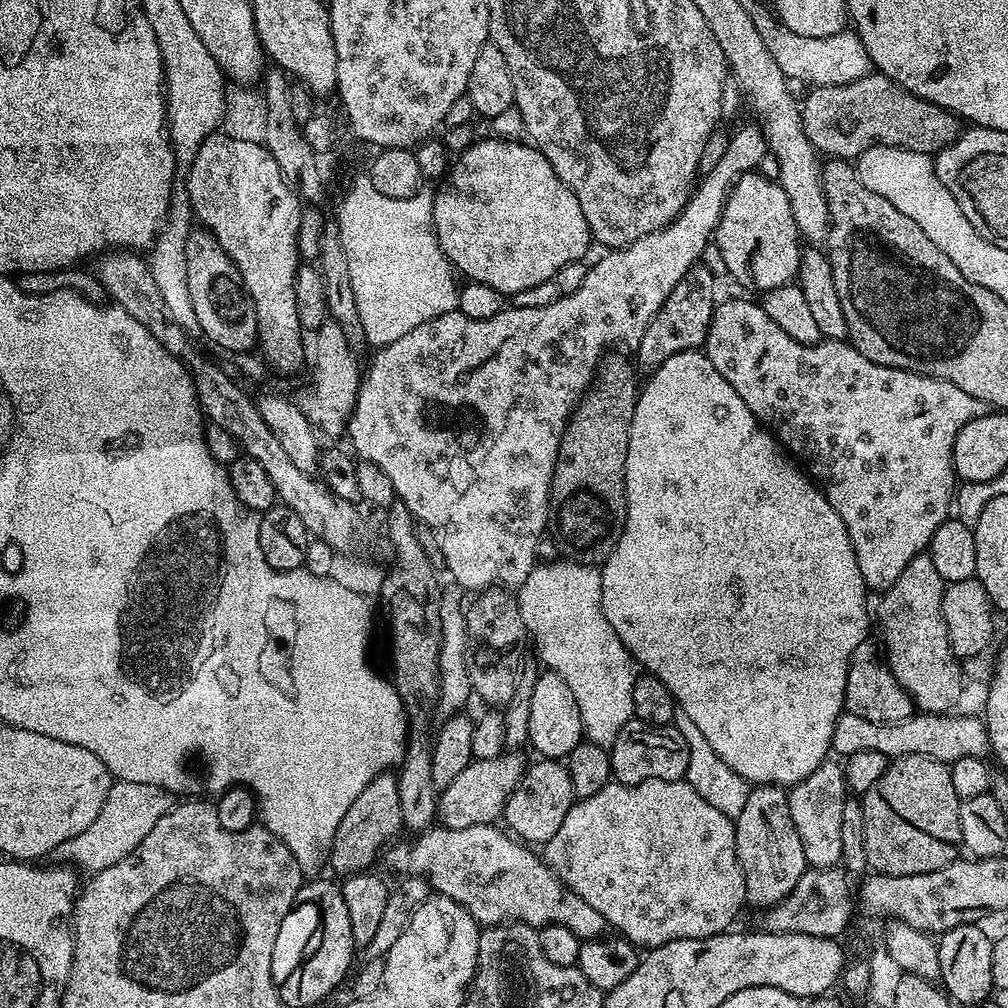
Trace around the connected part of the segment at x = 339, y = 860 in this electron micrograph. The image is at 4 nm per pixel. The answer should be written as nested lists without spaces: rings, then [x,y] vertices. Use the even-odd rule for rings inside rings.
[[[381,774],[350,802],[350,810],[338,822],[330,853],[330,868],[339,874],[362,872],[373,867],[376,855],[385,851],[386,845],[393,839],[392,835],[402,828],[402,806],[398,804],[397,777],[392,774]],[[389,839],[389,840],[388,840]],[[388,840],[388,841],[387,841]],[[385,843],[385,844],[384,844]]]

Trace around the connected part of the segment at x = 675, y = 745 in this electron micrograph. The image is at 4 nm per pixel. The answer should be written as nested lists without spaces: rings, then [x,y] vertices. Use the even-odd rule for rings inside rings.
[[[630,719],[618,730],[618,738],[610,745],[611,775],[615,783],[637,784],[647,780],[682,780],[688,775],[690,750],[679,727],[672,724],[654,726]]]

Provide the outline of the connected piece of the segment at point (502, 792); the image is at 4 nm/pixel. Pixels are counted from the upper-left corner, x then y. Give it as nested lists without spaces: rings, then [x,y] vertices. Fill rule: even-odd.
[[[506,750],[489,760],[473,759],[472,764],[439,793],[436,801],[439,823],[446,828],[496,824],[504,815],[504,803],[510,798],[514,786],[524,777],[526,760],[520,754],[516,750]]]

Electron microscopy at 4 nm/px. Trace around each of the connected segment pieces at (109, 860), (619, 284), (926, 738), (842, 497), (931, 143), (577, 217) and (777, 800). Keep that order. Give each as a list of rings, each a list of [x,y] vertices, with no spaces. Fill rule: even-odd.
[[[116,780],[106,802],[102,802],[102,810],[98,810],[98,818],[94,818],[94,822],[90,822],[82,834],[74,834],[74,838],[58,845],[55,859],[75,866],[81,873],[95,874],[106,870],[106,866],[122,862],[122,858],[126,858],[130,850],[134,850],[134,846],[138,846],[138,842],[142,842],[142,838],[146,838],[154,826],[158,826],[158,818],[165,816],[172,807],[173,793],[165,788],[146,786],[146,782]]]
[[[755,123],[738,129],[733,136],[730,136],[722,158],[718,158],[718,166],[714,166],[714,170],[710,170],[710,174],[703,176],[695,185],[692,195],[688,197],[688,204],[676,215],[675,220],[670,221],[662,230],[646,234],[624,248],[605,251],[603,253],[605,256],[596,265],[593,263],[589,267],[582,286],[573,293],[560,295],[554,302],[550,302],[550,306],[537,308],[508,306],[486,321],[468,320],[459,311],[447,312],[418,326],[418,330],[410,330],[410,334],[402,334],[398,342],[385,344],[377,351],[380,353],[373,358],[368,370],[366,368],[360,386],[356,389],[356,405],[352,411],[352,417],[348,419],[346,437],[348,436],[360,460],[368,460],[374,466],[378,466],[378,470],[382,470],[386,478],[390,478],[396,491],[395,499],[401,500],[412,511],[413,517],[423,527],[425,524],[436,535],[436,548],[440,551],[449,574],[457,580],[453,581],[461,589],[469,588],[472,594],[479,594],[497,586],[505,590],[516,590],[521,584],[529,583],[537,567],[536,547],[540,544],[540,535],[546,532],[550,524],[548,491],[552,488],[552,475],[560,453],[560,443],[564,437],[564,425],[572,416],[572,409],[575,408],[581,396],[592,387],[600,361],[609,350],[619,349],[616,348],[619,344],[628,348],[624,350],[634,350],[639,346],[642,342],[642,334],[646,334],[646,326],[650,326],[654,314],[658,314],[670,290],[674,290],[674,286],[682,282],[682,274],[686,274],[686,270],[693,268],[701,259],[700,255],[713,243],[716,227],[724,212],[724,203],[728,201],[728,196],[732,192],[732,187],[738,182],[738,178],[742,178],[747,172],[759,169],[762,158],[767,155],[769,155],[768,142]]]
[[[847,710],[840,713],[838,722],[834,722],[834,734],[832,735],[832,752],[837,757],[847,758],[858,754],[858,750],[878,750],[878,754],[889,758],[909,756],[910,754],[922,754],[943,764],[951,765],[958,758],[970,758],[971,756],[987,757],[990,752],[988,742],[988,728],[983,719],[976,716],[956,716],[957,714],[913,714],[907,716],[902,722],[866,722],[858,718],[858,714],[850,714]]]
[[[728,300],[725,304],[724,301],[717,303],[716,311],[712,313],[712,325],[708,327],[706,354],[710,362],[714,362],[714,370],[718,370],[718,374],[722,374],[722,378],[726,378],[730,386],[734,386],[738,398],[746,402],[746,406],[755,414],[757,420],[772,412],[772,422],[767,427],[774,433],[777,441],[790,452],[792,448],[791,455],[797,461],[805,464],[812,460],[812,467],[806,470],[807,475],[818,485],[824,497],[830,502],[830,506],[838,510],[838,518],[842,518],[850,534],[850,542],[858,558],[858,570],[862,570],[865,588],[873,593],[883,594],[887,588],[894,586],[894,582],[898,582],[898,574],[902,574],[902,570],[906,570],[909,562],[927,549],[929,542],[934,538],[934,530],[938,530],[938,526],[942,526],[942,522],[949,519],[954,508],[952,447],[962,426],[966,426],[966,422],[974,422],[974,418],[987,416],[990,406],[971,394],[966,394],[966,390],[958,390],[958,386],[945,380],[870,362],[870,358],[858,354],[858,350],[852,347],[851,343],[843,340],[821,339],[818,344],[794,342],[794,338],[790,338],[790,334],[786,334],[786,330],[782,330],[778,322],[774,322],[764,313],[759,303],[751,304],[748,300]],[[760,400],[784,400],[784,404],[776,404],[776,408],[760,408]],[[788,400],[824,400],[824,408],[820,408],[820,404],[812,404],[812,408],[804,408],[804,404],[788,404]]]
[[[873,71],[849,84],[813,87],[809,92],[812,93],[802,100],[800,109],[804,133],[817,153],[824,155],[825,152],[825,157],[828,158],[852,162],[876,144],[935,154],[941,152],[947,144],[953,144],[962,131],[961,121],[953,113],[918,98],[913,92],[906,91],[878,71]]]
[[[477,139],[475,144],[470,145],[465,152],[459,153],[455,157],[454,163],[443,181],[444,189],[440,193],[437,191],[432,201],[432,225],[448,263],[461,277],[464,275],[466,276],[464,278],[469,281],[493,287],[494,290],[503,293],[508,298],[516,297],[522,290],[530,290],[530,286],[538,286],[547,280],[554,280],[562,267],[573,262],[583,261],[584,255],[588,252],[588,244],[593,243],[590,226],[586,226],[586,214],[582,214],[582,206],[578,206],[578,198],[574,198],[574,190],[570,190],[570,186],[566,186],[566,182],[562,182],[562,178],[558,178],[558,174],[554,174],[554,166],[550,166],[550,162],[537,148],[531,143],[523,143],[519,144],[516,140]]]
[[[757,784],[749,791],[746,806],[734,817],[736,826],[736,857],[746,882],[747,903],[759,910],[767,910],[782,902],[798,886],[798,878],[809,867],[806,854],[802,850],[802,838],[798,838],[798,830],[794,830],[794,818],[790,818],[788,793],[779,784]]]

